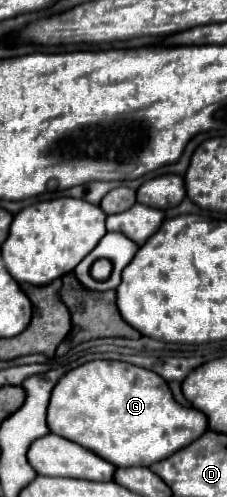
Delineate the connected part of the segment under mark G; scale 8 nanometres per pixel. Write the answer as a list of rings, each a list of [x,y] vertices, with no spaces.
[[[92,360],[66,372],[52,390],[46,422],[50,432],[92,450],[116,467],[149,467],[188,446],[208,428],[202,412],[184,408],[172,398],[162,376],[116,360]]]

